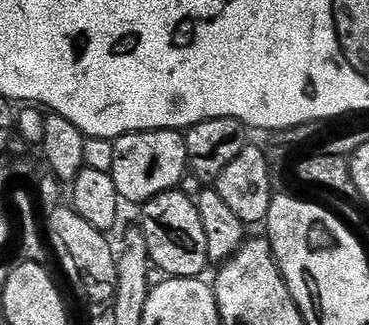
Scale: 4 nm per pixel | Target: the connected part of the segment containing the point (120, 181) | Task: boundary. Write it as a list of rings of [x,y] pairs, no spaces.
[[[150,129],[140,133],[126,133],[114,138],[111,178],[124,202],[152,201],[157,195],[180,188],[183,176],[188,176],[185,136],[177,129]]]

